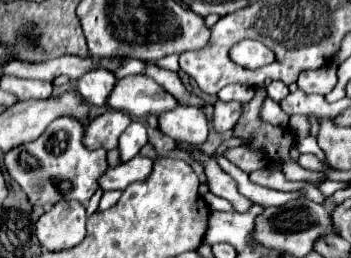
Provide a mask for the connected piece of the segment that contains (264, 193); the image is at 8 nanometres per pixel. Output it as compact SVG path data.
M216 156L216 162L222 166L224 172L228 172L236 184L238 184L238 192L248 198L252 204L260 204L260 206L280 206L280 204L286 204L288 200L296 200L296 198L306 198L304 192L278 192L278 190L272 190L272 188L264 188L264 186L258 186L254 182L250 182L248 174L242 172L236 164L230 164L230 160L224 160L224 156Z

